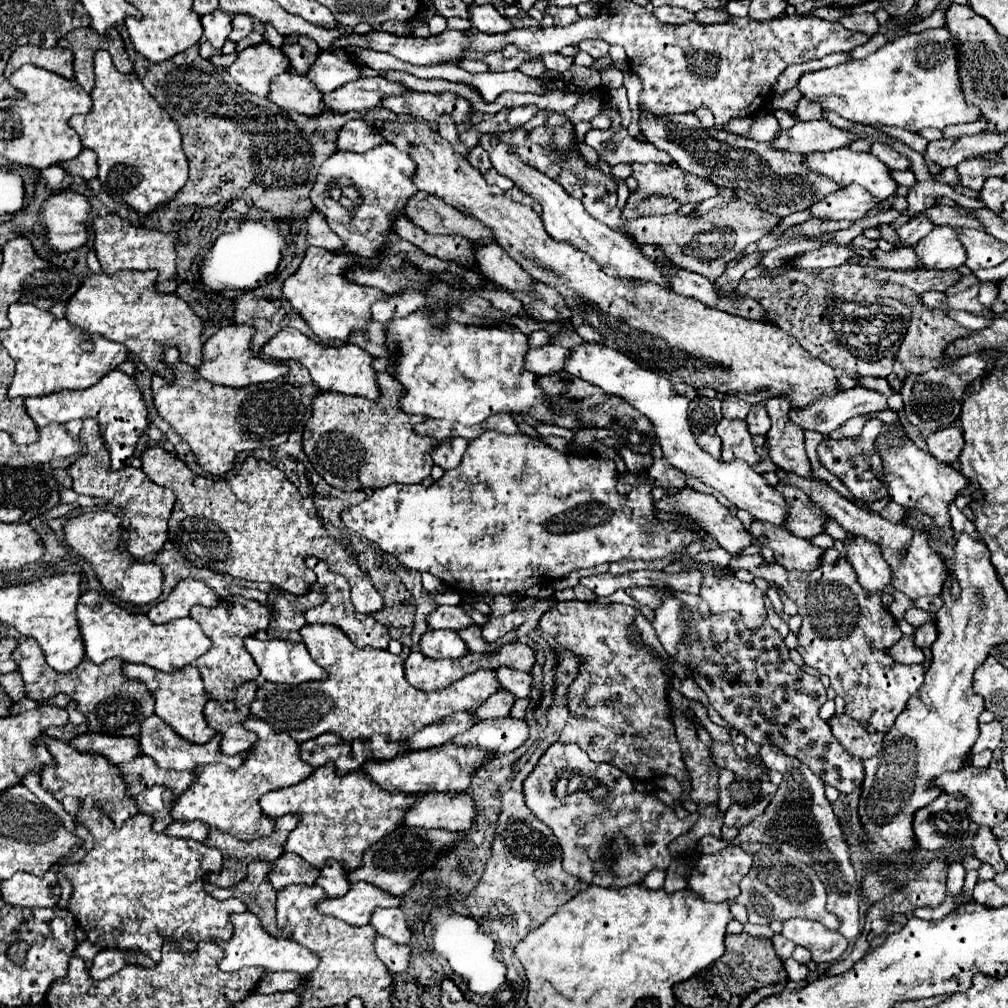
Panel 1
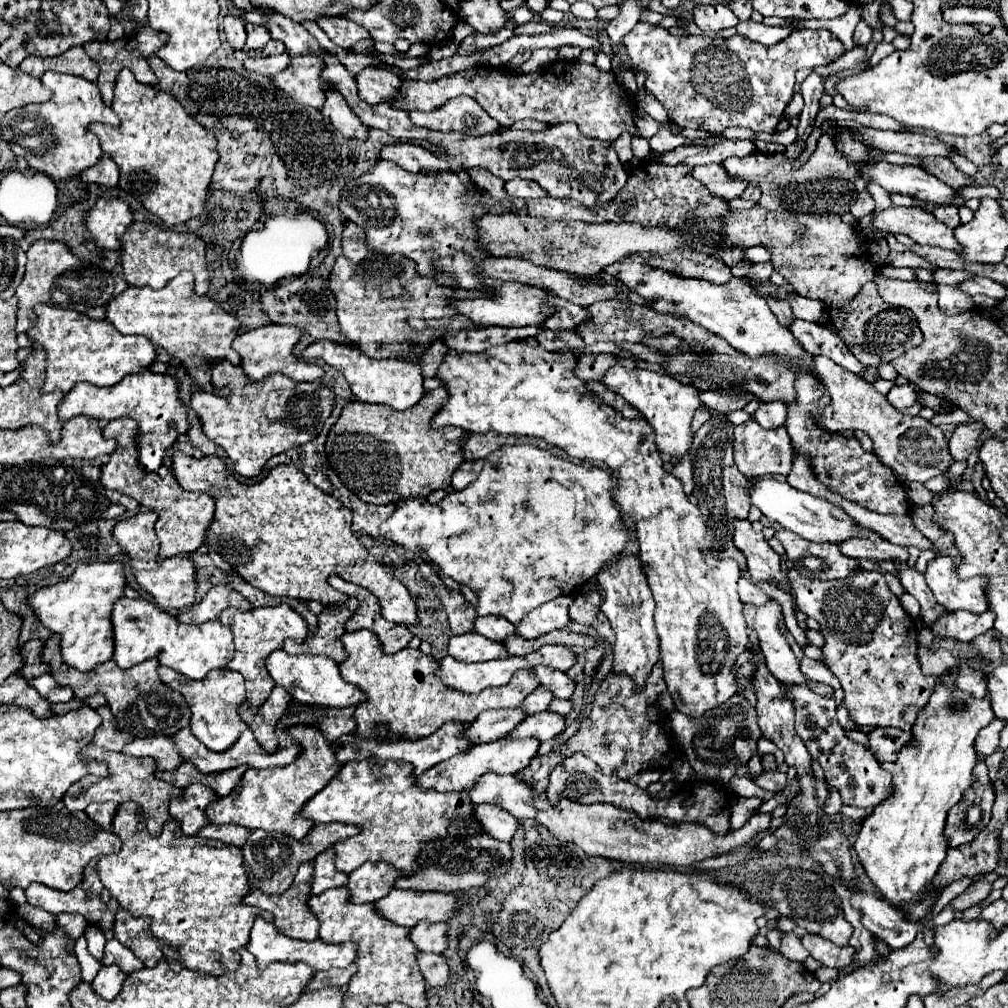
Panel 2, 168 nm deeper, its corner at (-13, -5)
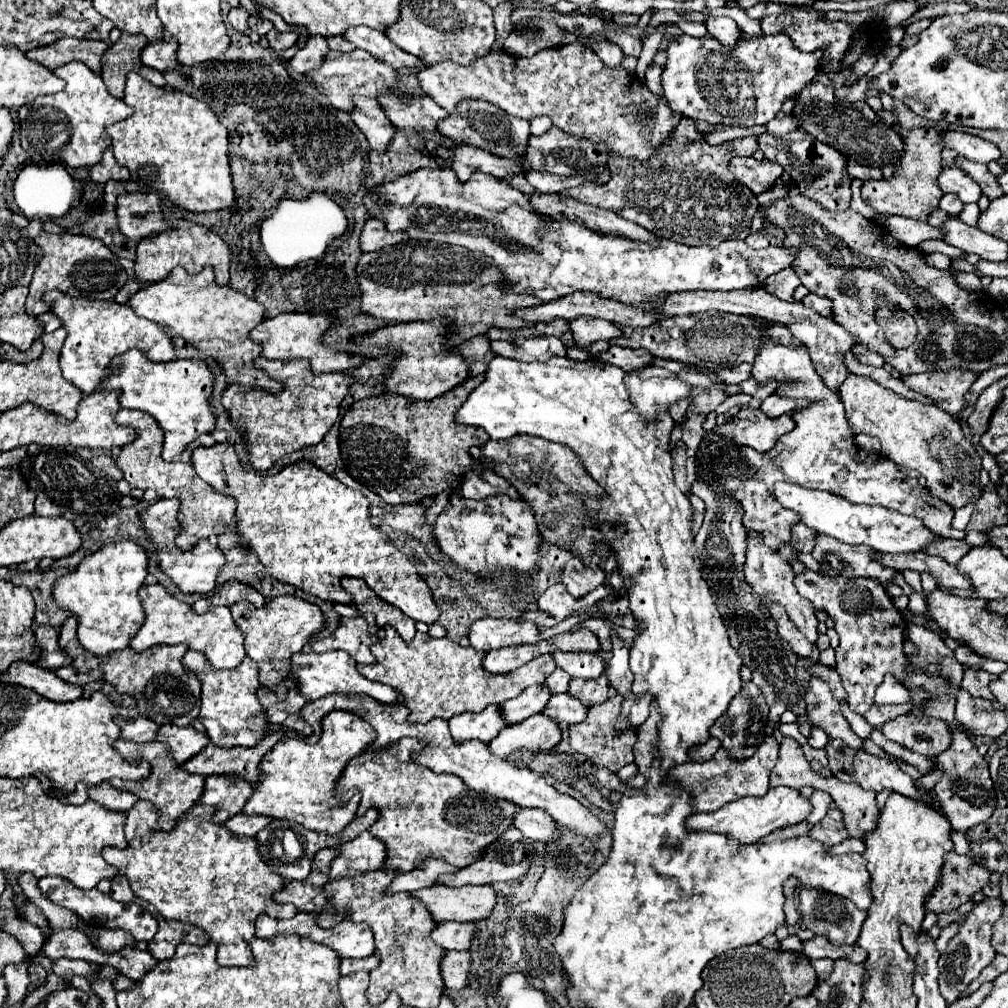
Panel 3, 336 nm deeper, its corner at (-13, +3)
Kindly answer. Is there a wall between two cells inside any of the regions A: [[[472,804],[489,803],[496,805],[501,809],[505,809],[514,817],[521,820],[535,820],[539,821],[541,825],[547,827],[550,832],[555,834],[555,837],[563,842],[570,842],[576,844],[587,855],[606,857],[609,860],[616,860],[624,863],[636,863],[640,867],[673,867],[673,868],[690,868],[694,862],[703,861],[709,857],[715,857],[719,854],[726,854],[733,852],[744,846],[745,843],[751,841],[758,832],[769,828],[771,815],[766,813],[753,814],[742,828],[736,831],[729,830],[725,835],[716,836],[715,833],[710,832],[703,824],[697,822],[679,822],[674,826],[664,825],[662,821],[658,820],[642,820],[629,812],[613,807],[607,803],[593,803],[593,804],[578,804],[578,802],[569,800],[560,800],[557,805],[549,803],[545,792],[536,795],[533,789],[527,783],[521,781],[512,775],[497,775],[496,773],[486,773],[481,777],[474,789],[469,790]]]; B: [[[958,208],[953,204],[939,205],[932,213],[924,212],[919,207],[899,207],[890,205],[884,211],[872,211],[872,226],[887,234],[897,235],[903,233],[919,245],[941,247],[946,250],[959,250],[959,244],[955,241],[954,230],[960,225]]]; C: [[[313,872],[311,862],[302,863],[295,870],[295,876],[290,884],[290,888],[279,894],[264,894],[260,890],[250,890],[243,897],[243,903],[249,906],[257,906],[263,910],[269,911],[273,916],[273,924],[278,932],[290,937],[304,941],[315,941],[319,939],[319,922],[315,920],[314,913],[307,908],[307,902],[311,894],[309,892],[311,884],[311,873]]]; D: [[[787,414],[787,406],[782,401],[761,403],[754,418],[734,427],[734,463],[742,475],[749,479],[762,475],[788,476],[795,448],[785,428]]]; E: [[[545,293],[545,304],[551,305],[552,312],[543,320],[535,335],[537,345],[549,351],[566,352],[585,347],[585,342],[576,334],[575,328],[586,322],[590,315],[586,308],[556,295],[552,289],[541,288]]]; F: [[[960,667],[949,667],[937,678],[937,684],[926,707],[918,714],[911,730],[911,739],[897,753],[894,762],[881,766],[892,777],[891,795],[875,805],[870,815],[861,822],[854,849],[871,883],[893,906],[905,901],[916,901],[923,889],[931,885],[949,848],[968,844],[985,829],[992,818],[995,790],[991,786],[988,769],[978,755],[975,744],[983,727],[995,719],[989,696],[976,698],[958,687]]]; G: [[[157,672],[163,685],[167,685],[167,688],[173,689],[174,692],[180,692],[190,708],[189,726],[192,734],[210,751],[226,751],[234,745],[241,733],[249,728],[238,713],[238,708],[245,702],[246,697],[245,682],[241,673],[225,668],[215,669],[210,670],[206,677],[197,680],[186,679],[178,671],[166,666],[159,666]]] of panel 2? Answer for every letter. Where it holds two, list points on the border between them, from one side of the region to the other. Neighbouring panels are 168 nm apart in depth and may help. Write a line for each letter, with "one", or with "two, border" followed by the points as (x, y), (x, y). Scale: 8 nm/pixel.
A: one
B: two, border (932, 213), (937, 220), (952, 229)
C: one
D: two, border (752, 418), (763, 428), (784, 428)
E: two, border (542, 326), (550, 329), (574, 330)
F: two, border (981, 758), (975, 764), (973, 782), (947, 812), (943, 836), (947, 841), (948, 848)
G: one

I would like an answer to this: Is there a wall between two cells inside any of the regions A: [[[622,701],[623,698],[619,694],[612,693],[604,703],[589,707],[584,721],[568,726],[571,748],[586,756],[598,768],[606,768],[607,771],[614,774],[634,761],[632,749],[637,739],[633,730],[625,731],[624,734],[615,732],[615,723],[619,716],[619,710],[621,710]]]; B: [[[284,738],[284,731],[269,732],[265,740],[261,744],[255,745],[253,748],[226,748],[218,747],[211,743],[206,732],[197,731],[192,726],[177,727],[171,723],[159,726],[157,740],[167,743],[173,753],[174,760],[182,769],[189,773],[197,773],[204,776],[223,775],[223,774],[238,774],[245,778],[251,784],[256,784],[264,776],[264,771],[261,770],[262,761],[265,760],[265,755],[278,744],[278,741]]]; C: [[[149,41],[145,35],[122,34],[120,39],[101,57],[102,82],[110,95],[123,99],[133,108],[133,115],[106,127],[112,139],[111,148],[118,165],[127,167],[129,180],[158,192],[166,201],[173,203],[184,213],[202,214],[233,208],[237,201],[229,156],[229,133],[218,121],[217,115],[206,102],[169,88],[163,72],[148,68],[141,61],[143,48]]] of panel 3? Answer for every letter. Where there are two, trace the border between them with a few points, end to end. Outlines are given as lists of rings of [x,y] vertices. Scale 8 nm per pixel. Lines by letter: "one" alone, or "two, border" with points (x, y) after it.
A: one
B: two, border (210, 743), (195, 754), (181, 765)
C: two, border (167, 87), (158, 86), (135, 70), (132, 70), (126, 76), (123, 98)

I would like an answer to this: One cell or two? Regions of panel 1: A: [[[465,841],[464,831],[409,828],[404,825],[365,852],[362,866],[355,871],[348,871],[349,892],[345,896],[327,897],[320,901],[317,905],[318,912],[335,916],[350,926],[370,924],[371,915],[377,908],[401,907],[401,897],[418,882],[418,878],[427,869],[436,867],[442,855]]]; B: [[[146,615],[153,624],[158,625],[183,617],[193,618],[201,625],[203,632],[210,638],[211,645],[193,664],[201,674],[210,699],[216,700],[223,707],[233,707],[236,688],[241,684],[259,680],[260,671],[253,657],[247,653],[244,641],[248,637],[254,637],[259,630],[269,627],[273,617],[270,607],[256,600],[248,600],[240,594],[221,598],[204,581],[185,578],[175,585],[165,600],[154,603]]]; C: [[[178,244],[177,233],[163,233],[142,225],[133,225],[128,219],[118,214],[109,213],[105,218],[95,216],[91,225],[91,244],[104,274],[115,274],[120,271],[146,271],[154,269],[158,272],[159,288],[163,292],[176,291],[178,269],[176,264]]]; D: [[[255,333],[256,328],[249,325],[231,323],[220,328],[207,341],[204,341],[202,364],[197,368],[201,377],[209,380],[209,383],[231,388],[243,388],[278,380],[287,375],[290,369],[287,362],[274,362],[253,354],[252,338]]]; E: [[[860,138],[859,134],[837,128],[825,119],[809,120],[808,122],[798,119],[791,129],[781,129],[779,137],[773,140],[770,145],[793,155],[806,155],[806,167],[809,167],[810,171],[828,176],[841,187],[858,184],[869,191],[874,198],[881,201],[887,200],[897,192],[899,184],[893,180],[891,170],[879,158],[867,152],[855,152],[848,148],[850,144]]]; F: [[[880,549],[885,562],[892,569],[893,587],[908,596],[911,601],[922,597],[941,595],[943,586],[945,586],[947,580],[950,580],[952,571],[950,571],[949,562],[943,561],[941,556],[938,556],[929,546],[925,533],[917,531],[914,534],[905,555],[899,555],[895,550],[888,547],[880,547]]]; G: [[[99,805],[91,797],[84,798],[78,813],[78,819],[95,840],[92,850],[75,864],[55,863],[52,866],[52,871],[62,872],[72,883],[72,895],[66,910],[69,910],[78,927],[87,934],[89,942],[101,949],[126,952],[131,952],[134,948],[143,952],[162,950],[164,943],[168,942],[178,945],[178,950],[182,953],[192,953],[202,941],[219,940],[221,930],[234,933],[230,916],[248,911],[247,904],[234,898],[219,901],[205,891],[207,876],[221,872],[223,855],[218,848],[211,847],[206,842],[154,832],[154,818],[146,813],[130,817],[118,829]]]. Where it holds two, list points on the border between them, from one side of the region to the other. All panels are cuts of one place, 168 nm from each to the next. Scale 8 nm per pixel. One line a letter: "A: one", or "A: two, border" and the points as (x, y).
A: two, border (350, 883), (359, 880), (368, 881), (400, 897)
B: two, border (222, 598), (214, 607), (194, 607), (189, 612), (190, 616)
C: one
D: one
E: two, border (847, 147), (842, 146), (805, 154)
F: one
G: one

